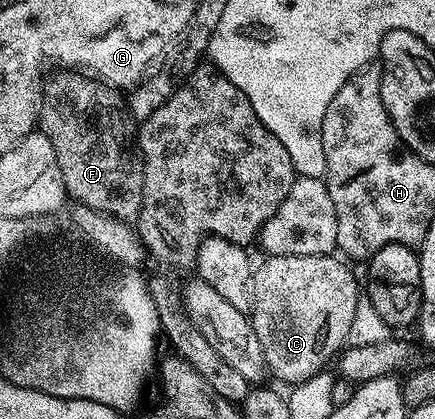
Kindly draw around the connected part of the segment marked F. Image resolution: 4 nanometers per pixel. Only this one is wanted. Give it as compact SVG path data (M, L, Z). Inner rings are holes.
M85 75L60 76L59 83L49 87L49 101L39 108L37 127L49 137L53 153L57 153L68 196L78 206L93 209L120 224L138 220L143 204L143 156L137 150L137 135L130 127L124 96L108 93Z

